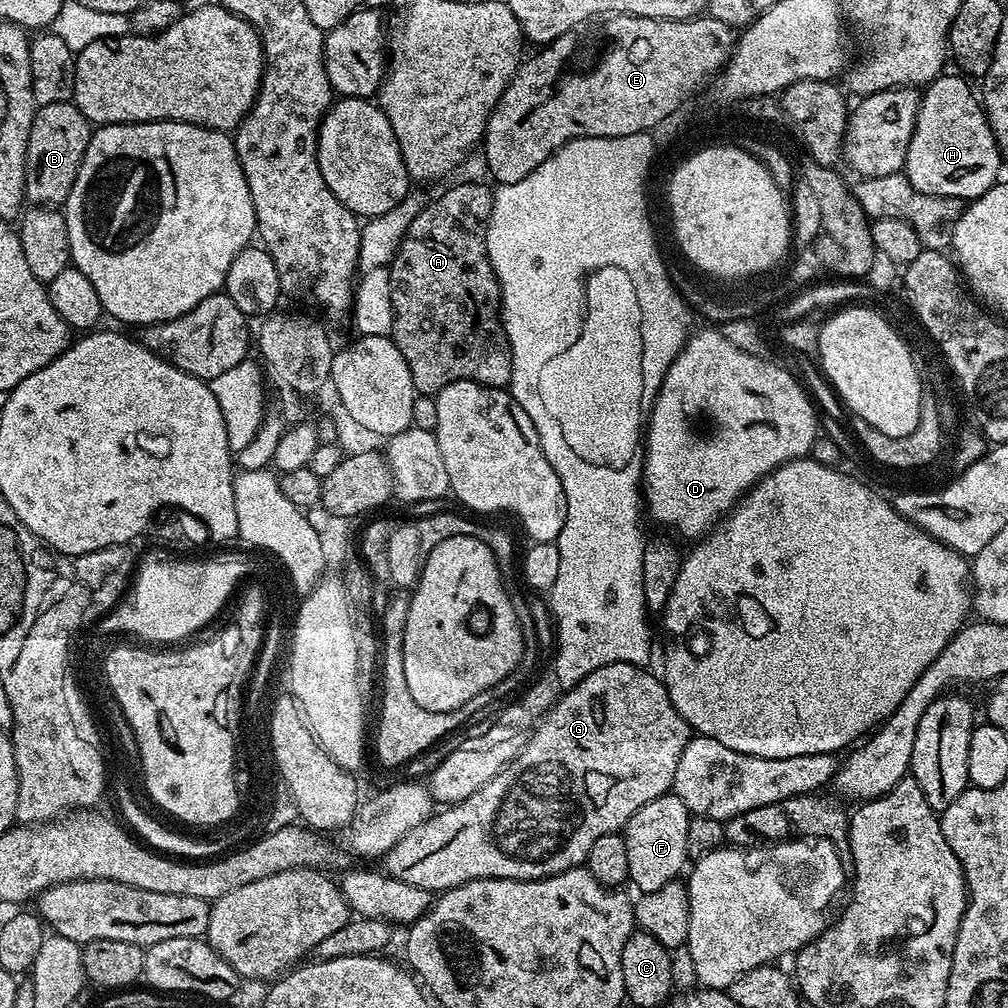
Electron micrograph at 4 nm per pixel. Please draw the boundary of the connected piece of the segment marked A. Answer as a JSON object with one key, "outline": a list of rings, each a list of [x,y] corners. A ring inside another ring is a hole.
{"outline":[[[456,184],[446,189],[437,200],[421,207],[387,265],[392,303],[390,337],[402,352],[421,396],[435,396],[458,380],[474,380],[491,387],[511,383],[512,351],[500,320],[500,285],[486,246],[493,195],[493,189],[484,184]]]}

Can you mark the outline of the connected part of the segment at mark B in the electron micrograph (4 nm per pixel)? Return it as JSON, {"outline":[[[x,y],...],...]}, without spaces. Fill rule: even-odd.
{"outline":[[[72,102],[41,104],[28,125],[29,140],[26,150],[26,186],[24,195],[32,206],[60,206],[74,186],[86,146],[94,128]]]}

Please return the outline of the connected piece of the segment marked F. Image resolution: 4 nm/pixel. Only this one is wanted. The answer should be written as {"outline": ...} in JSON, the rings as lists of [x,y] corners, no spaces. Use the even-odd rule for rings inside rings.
{"outline":[[[673,794],[654,798],[654,802],[646,802],[646,806],[642,806],[642,810],[638,810],[634,818],[630,818],[622,835],[626,842],[628,880],[636,883],[637,893],[662,890],[662,886],[681,875],[680,871],[685,871],[690,860],[686,850],[686,826],[689,819],[688,808],[680,797]]]}

